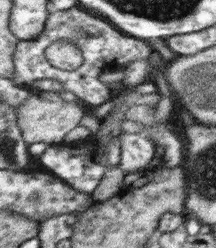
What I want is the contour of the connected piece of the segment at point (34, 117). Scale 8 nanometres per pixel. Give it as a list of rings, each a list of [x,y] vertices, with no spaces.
[[[34,82],[32,84],[24,84],[22,88],[26,88],[32,96],[30,100],[18,110],[16,114],[16,124],[22,132],[22,138],[26,144],[34,144],[34,142],[44,142],[48,146],[56,146],[56,144],[62,144],[64,136],[74,130],[78,126],[78,120],[84,116],[84,108],[80,108],[76,102],[62,102],[58,98],[58,94],[46,94],[46,92],[40,92]]]

